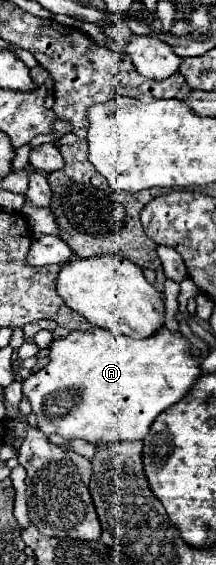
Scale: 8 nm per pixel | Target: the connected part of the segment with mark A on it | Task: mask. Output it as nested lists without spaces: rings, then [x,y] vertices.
[[[94,328],[92,332],[70,332],[66,338],[50,344],[48,358],[50,362],[42,370],[30,374],[30,378],[22,382],[22,394],[30,400],[32,412],[38,418],[38,428],[46,436],[60,434],[66,440],[80,438],[92,446],[142,440],[154,418],[182,400],[200,376],[200,358],[192,354],[190,342],[182,334],[172,334],[166,328],[146,340],[118,336],[102,328]]]

